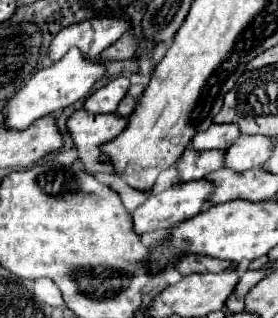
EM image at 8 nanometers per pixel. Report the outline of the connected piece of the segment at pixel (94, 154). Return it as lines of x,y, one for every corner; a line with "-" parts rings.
84,109
72,113
72,117
68,119
68,131
78,149
80,163
86,167
88,173
116,173
108,157
102,155
100,145
104,145
104,141
116,139
120,131
126,129
126,123
128,119
116,113
94,115

